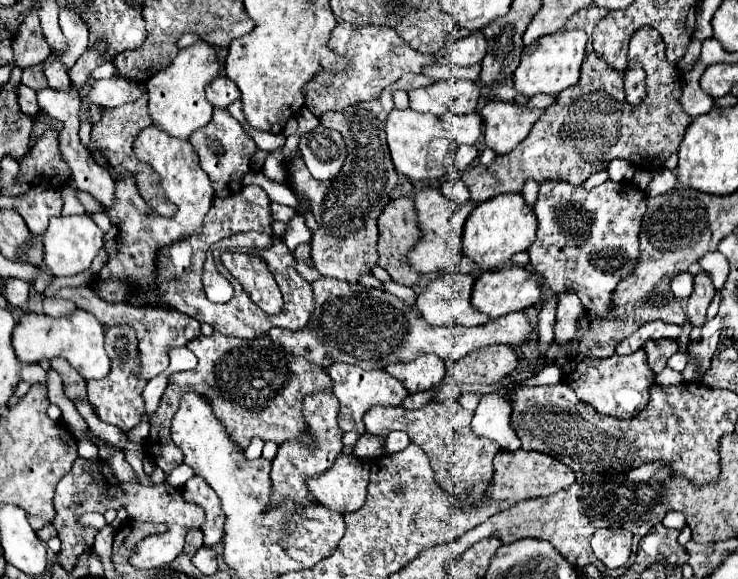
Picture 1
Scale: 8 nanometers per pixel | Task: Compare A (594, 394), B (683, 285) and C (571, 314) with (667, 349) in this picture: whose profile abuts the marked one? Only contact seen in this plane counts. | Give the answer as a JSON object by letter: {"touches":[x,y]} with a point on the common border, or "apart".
{"A":{"touches":[646,361]},"B":"apart","C":"apart"}

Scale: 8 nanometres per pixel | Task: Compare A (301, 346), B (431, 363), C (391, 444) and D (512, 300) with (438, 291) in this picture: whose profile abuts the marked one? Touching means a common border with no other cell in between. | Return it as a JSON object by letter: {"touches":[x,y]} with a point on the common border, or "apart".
{"A":{"touches":[451,325]},"B":"apart","C":"apart","D":{"touches":[474,306]}}

